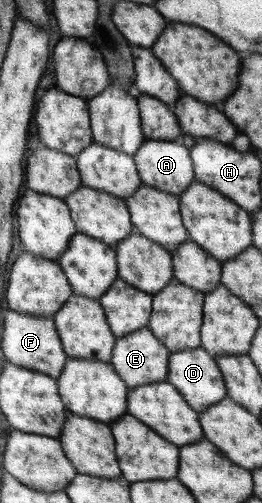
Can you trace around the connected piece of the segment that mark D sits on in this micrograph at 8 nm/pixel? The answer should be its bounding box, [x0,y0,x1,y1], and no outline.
[165,347,227,413]

